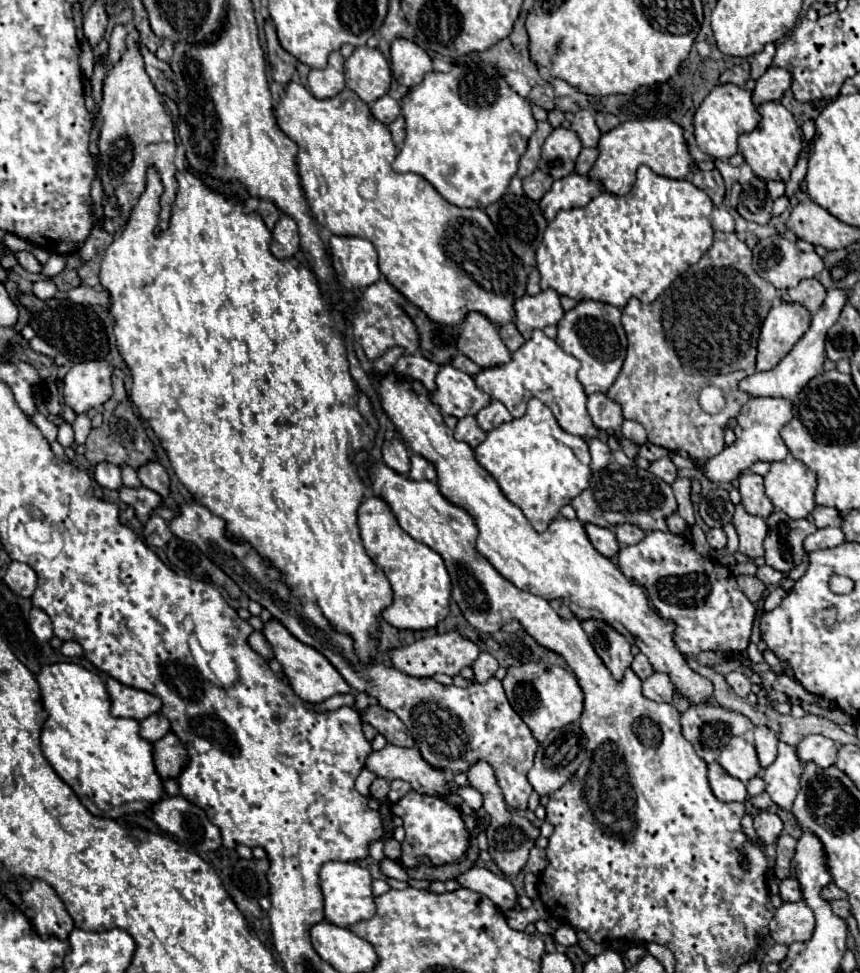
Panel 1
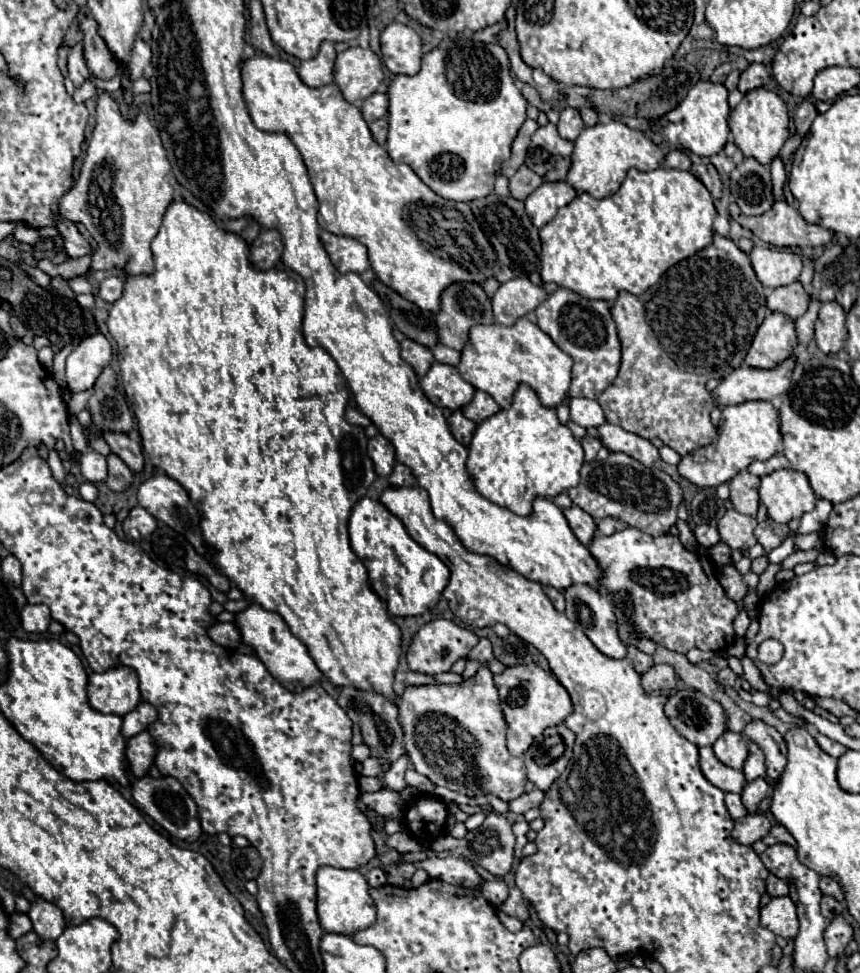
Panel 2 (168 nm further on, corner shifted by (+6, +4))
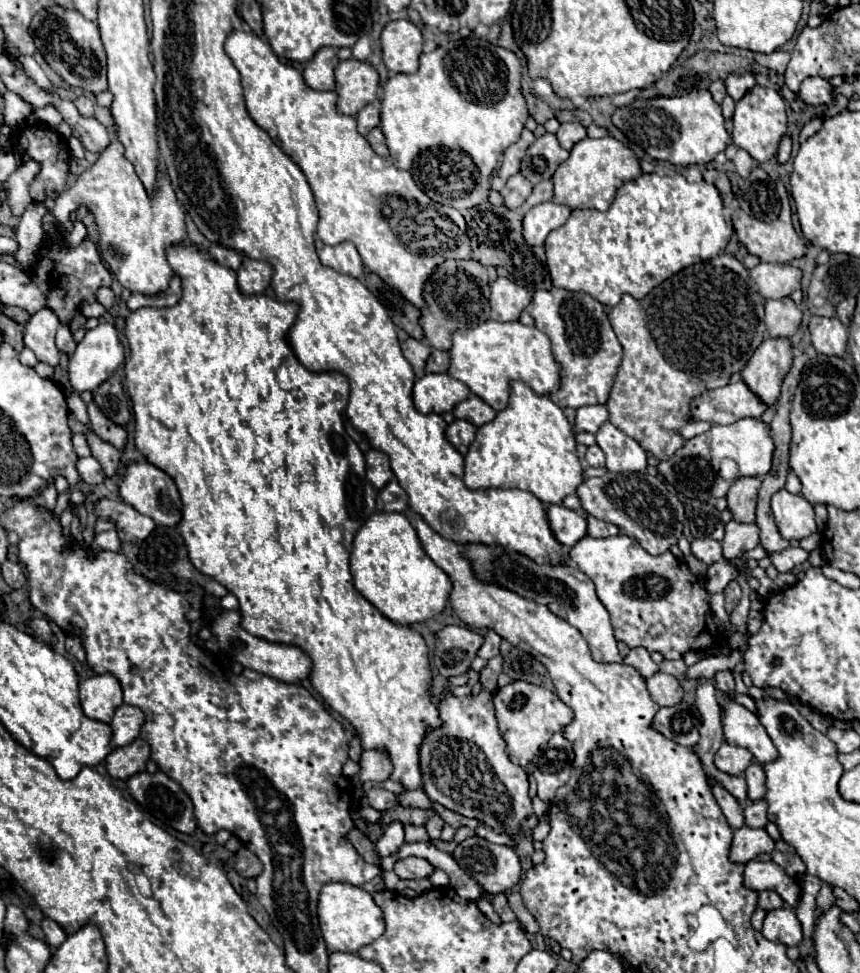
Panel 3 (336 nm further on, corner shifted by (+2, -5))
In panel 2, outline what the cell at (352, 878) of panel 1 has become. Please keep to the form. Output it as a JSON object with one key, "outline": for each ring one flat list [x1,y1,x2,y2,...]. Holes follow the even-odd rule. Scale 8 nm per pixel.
{"outline":[[320,866,316,872,316,882,318,882,318,916,326,932,350,936,352,932,364,930,374,924,376,906,374,900,370,898,368,882,358,870]]}

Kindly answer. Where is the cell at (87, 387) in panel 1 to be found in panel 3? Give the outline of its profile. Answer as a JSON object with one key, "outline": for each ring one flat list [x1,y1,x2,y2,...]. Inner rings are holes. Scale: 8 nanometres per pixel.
{"outline":[[98,323,94,329,88,329,82,337,82,341,76,345,76,353,70,357,68,373,70,383,76,393,82,391,94,391,102,381,106,381,118,365,124,361,124,345,118,339,118,331,112,323]]}

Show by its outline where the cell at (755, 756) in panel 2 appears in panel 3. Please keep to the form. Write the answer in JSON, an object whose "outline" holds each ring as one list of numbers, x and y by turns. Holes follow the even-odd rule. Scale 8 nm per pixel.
{"outline":[[750,763,750,767,746,769,746,783,750,801,758,801,766,795,766,775,758,763]]}

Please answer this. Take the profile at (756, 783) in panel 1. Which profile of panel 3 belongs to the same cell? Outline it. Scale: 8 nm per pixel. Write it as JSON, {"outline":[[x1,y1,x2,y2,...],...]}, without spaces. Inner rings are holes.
{"outline":[[756,801,756,803,748,803,746,809,744,809,744,819,746,819,746,825,748,827,756,827,756,829,764,829,766,823,768,823,768,817,766,817,766,801]]}

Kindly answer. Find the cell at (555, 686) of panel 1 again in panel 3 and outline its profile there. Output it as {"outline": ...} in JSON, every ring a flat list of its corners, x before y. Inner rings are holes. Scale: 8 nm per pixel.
{"outline":[[512,681,510,685,498,689,494,693,494,709,500,735,506,741,506,753,510,761,520,767,526,767,536,751,546,745,556,731,562,731,574,717,572,709,564,705,556,693,528,681]]}

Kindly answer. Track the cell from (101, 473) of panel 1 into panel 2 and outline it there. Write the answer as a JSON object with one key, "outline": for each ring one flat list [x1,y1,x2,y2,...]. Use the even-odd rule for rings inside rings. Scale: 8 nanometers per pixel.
{"outline":[[88,450,82,454,82,460,80,460,80,470,82,470,82,476,96,484,96,482,104,482,106,480,106,474,108,474,108,466,106,466,106,458,102,454,98,454,96,450]]}

